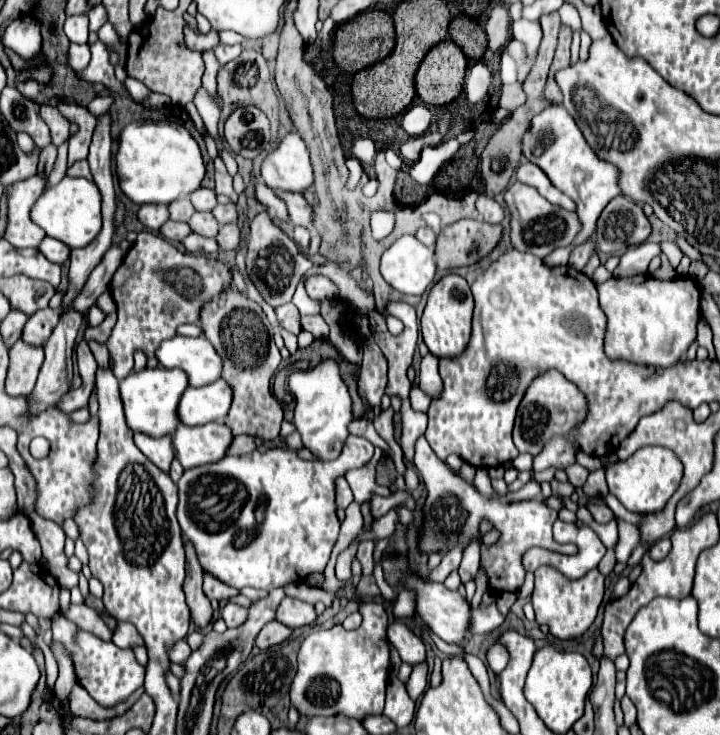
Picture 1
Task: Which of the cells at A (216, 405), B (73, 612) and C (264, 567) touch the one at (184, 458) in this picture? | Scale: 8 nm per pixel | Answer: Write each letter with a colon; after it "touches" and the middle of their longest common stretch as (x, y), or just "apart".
A: touches (201, 424)
B: apart
C: touches (207, 464)

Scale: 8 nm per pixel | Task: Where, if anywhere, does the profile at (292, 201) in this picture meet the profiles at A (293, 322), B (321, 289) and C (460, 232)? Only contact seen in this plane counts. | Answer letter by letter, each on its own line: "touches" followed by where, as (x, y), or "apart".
A: apart
B: apart
C: apart

